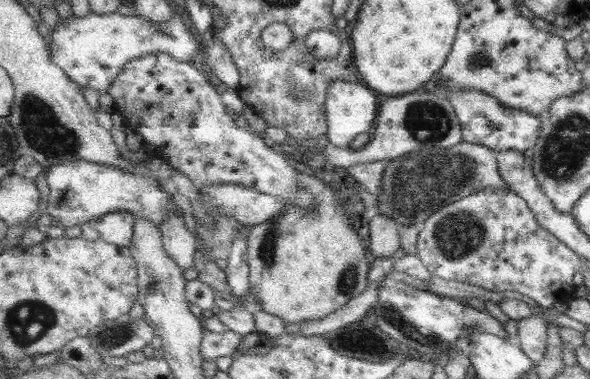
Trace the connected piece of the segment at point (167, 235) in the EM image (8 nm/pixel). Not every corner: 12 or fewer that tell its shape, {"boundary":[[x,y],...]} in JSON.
{"boundary":[[178,214],[161,225],[163,245],[182,269],[194,269],[199,245]]}

